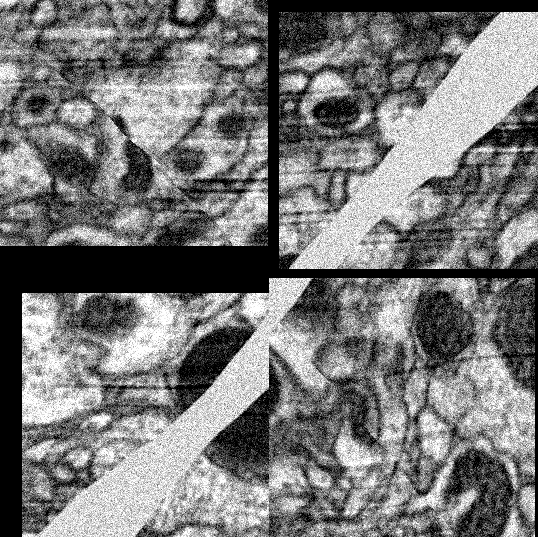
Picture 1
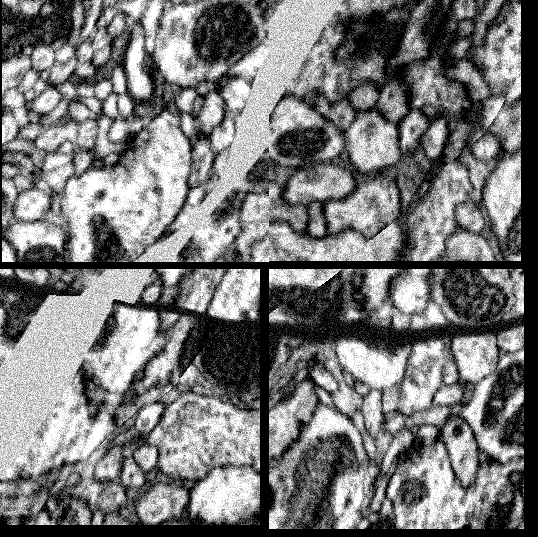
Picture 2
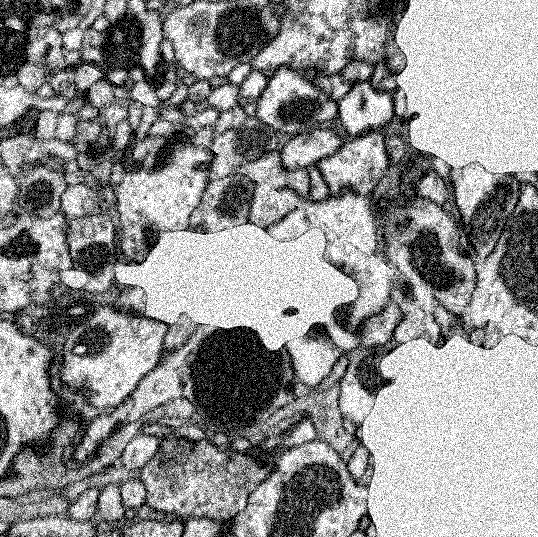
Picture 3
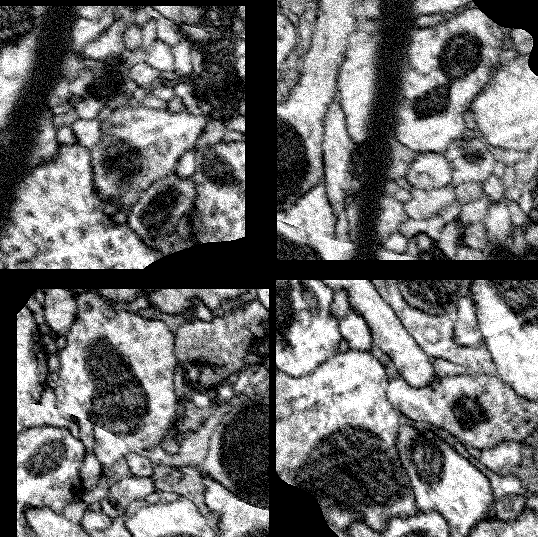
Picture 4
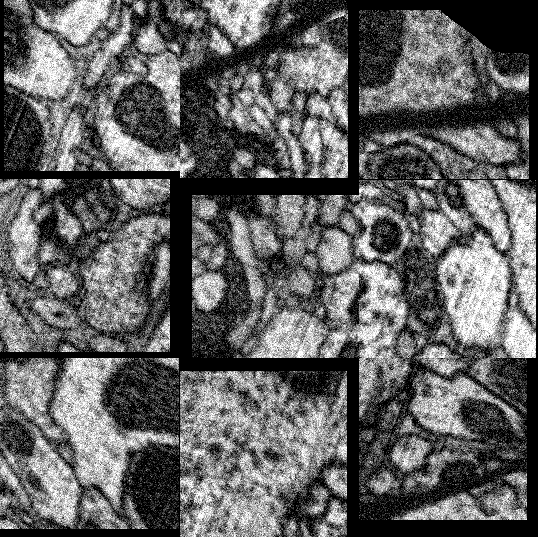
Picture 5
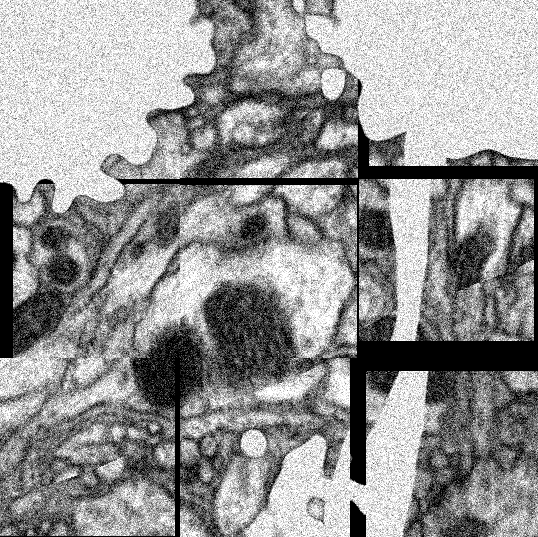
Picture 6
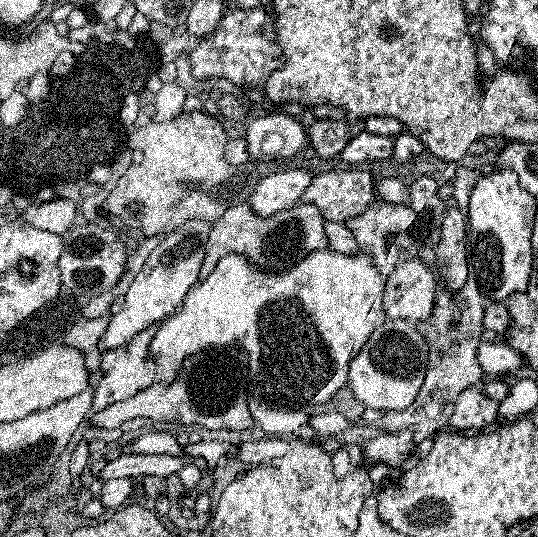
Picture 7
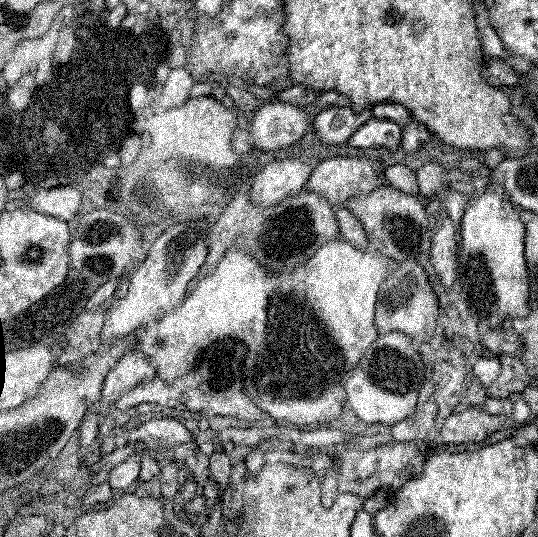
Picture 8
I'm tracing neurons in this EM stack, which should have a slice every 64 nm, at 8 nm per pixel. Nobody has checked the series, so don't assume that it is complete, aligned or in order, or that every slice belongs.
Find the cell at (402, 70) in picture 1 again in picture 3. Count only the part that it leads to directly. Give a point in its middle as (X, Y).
(356, 71)

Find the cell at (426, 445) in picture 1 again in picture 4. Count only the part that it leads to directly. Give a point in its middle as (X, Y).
(353, 329)

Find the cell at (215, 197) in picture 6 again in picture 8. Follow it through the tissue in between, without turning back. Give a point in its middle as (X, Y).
(279, 238)

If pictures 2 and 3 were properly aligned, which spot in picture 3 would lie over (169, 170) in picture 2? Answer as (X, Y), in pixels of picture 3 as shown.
(199, 159)

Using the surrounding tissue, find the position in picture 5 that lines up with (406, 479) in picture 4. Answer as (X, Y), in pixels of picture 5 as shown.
(484, 387)

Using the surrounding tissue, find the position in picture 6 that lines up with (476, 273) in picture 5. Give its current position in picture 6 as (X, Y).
(46, 361)

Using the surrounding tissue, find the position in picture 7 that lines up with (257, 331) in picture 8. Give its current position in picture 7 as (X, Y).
(249, 346)

